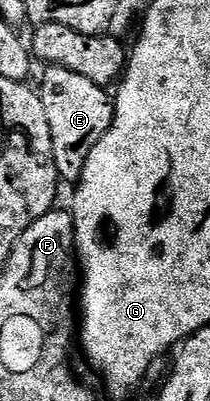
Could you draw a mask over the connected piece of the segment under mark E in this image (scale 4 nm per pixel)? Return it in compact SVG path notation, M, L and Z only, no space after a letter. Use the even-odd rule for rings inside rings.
M46 65L44 70L39 93L43 112L47 112L47 125L51 128L51 148L57 177L62 183L76 184L81 181L81 173L87 164L87 156L91 156L91 148L95 148L95 144L99 144L99 140L103 140L103 136L111 128L115 102L106 87L87 80L87 76L79 76L79 72L71 72L71 68Z

